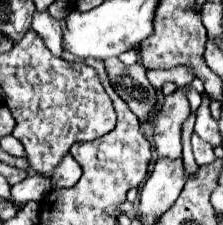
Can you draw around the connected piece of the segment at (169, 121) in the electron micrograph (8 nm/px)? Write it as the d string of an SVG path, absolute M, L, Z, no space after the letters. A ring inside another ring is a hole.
M187 86L177 88L163 100L159 114L153 118L153 142L159 156L181 156L181 126L189 114L191 108L187 100Z

